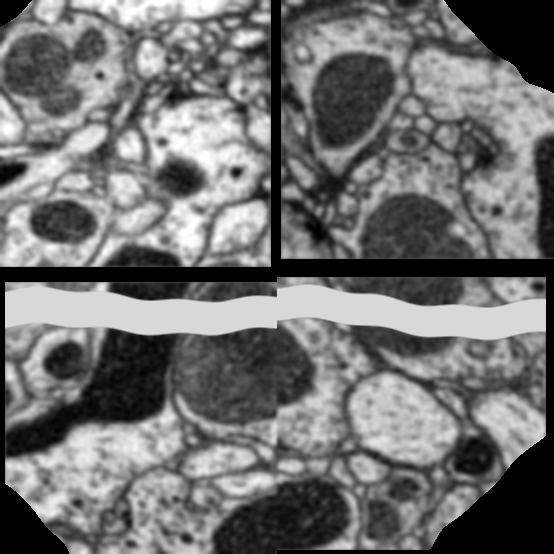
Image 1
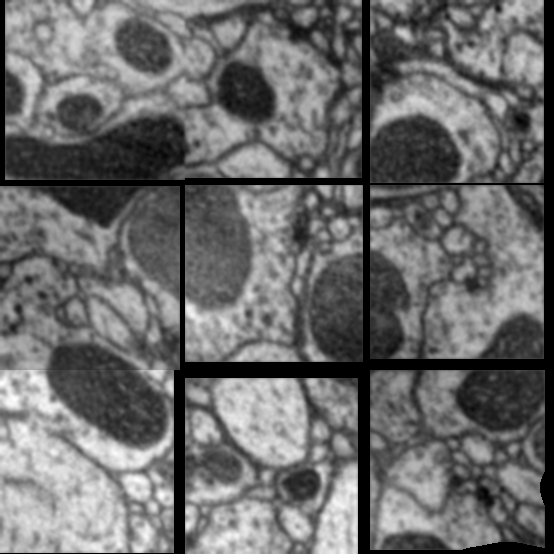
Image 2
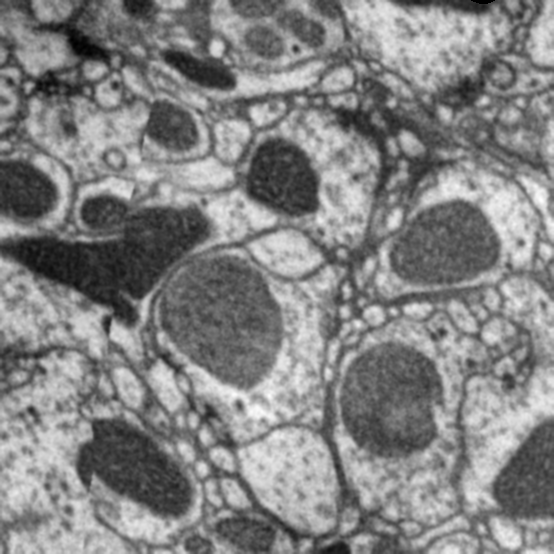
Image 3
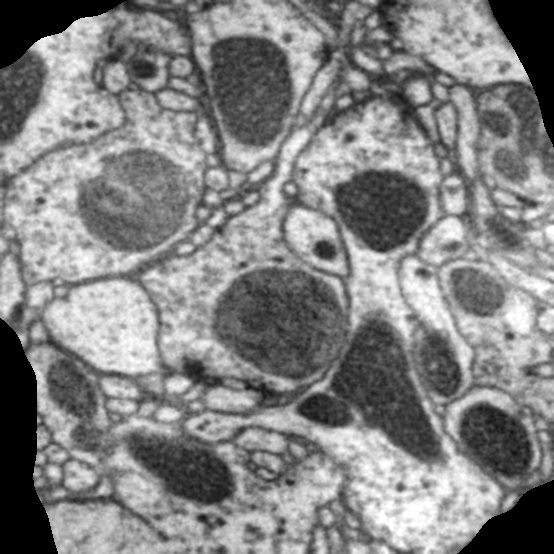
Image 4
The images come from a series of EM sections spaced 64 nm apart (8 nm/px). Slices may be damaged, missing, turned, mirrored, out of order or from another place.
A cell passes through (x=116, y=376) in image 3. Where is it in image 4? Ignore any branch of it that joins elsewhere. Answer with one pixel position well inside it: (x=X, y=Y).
(x=253, y=439)

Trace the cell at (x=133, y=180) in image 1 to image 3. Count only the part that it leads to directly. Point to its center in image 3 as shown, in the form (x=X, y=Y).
(x=229, y=137)

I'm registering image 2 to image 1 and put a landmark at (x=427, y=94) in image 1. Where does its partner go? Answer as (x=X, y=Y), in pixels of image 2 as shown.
(x=466, y=200)

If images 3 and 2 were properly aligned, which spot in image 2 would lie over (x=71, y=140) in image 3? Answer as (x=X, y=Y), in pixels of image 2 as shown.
(x=47, y=40)

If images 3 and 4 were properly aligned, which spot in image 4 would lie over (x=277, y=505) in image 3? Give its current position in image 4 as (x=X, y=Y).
(x=84, y=349)

